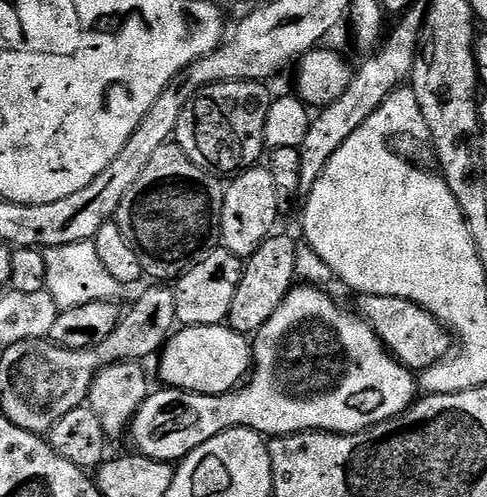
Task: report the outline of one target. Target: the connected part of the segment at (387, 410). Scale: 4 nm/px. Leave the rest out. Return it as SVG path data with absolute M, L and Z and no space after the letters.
M295 286L290 289L290 293L284 298L284 302L280 302L280 310L276 310L276 314L272 314L272 318L268 318L268 322L264 322L264 326L253 337L252 347L254 350L254 363L252 371L248 379L241 386L232 392L225 392L219 396L205 396L199 392L185 392L179 388L163 387L162 392L158 390L151 391L149 398L144 402L144 406L140 406L140 410L136 414L136 418L130 424L128 440L134 443L133 451L140 456L147 456L150 460L164 460L167 462L180 462L188 454L192 454L192 450L196 450L200 446L204 446L204 442L208 442L212 438L216 438L216 434L224 434L233 428L251 428L253 432L261 432L263 437L273 438L275 436L291 436L297 432L362 432L365 428L376 426L380 422L390 420L394 416L399 416L401 412L405 412L416 399L416 376L415 373L409 372L395 356L388 351L382 344L382 339L372 330L372 326L367 320L363 320L357 311L341 308L332 297L326 292L321 292L318 288L301 288Z

